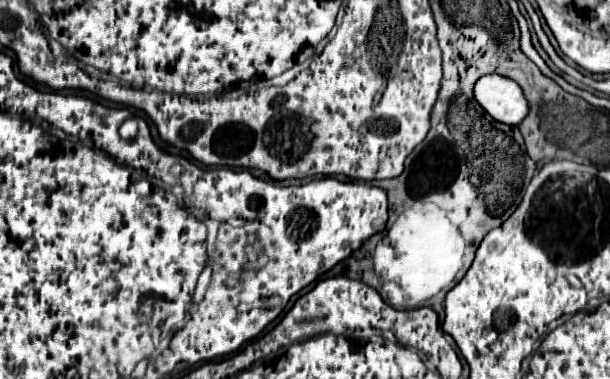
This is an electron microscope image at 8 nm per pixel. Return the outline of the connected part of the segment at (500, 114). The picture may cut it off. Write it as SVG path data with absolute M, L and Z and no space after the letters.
M484 75L474 83L474 99L486 113L506 125L518 125L528 113L522 89L502 75Z

